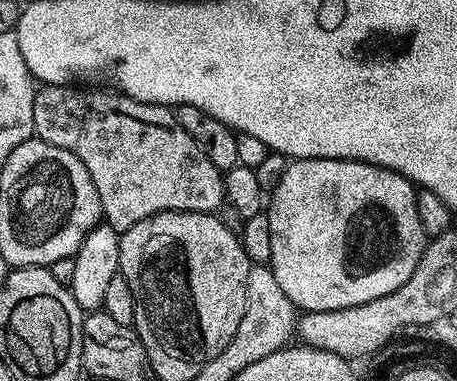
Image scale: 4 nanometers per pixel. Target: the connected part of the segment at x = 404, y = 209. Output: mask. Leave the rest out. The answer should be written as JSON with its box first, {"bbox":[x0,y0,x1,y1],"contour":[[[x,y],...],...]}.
{"bbox":[267,159,427,313],"contour":[[[297,159],[289,163],[283,171],[279,185],[271,192],[267,201],[267,212],[271,223],[271,266],[279,287],[283,287],[283,295],[291,299],[298,310],[318,313],[319,311],[335,311],[343,307],[355,307],[359,303],[371,303],[371,299],[383,299],[383,295],[391,295],[395,287],[403,287],[407,279],[411,279],[411,271],[419,263],[427,244],[425,228],[417,206],[417,189],[412,181],[396,173],[394,169],[385,169],[382,165],[368,165],[366,161],[344,161],[343,159]]]}

